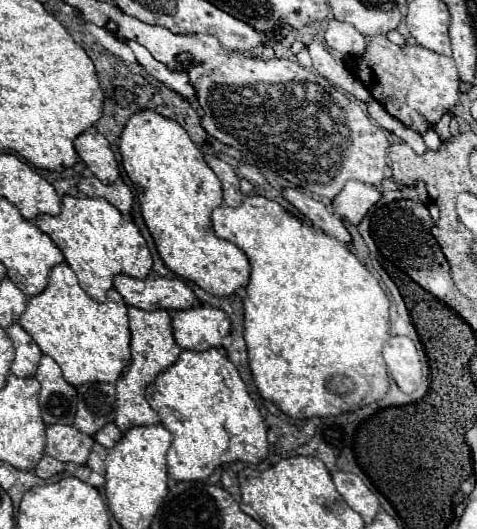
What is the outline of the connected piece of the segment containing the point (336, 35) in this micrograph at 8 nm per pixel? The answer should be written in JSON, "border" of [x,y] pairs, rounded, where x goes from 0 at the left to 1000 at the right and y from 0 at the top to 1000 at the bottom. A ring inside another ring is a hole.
{"border":[[[690,36],[681,55],[681,81],[694,93],[727,104],[753,104],[765,89],[761,66],[744,51],[732,51],[732,43],[715,43],[706,36]]]}

